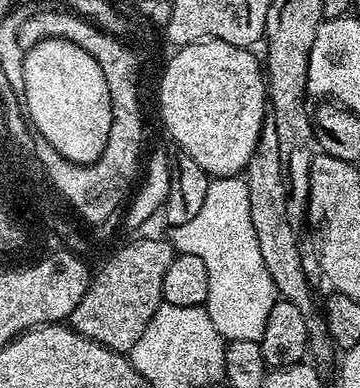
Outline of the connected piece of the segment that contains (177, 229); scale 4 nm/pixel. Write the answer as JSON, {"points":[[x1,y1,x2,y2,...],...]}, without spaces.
{"points":[[242,175,237,176,220,176,212,179,207,186,205,194,205,202,201,206,200,212,192,218,190,222,174,225,170,229,169,239,171,245,175,247,176,253,184,252,185,254,197,254,197,258,201,258,201,262,205,262,205,270,209,270,209,298,206,302,207,313,209,318,213,318,213,326,217,326,217,334,221,334,224,340,230,342,233,340,259,340,265,334,265,321,269,318,269,310,273,310,277,293,275,290,273,278,269,276,266,269,265,261,261,258,260,247,257,246,257,236,253,230,252,219,249,216,249,190,247,189,247,181]]}

